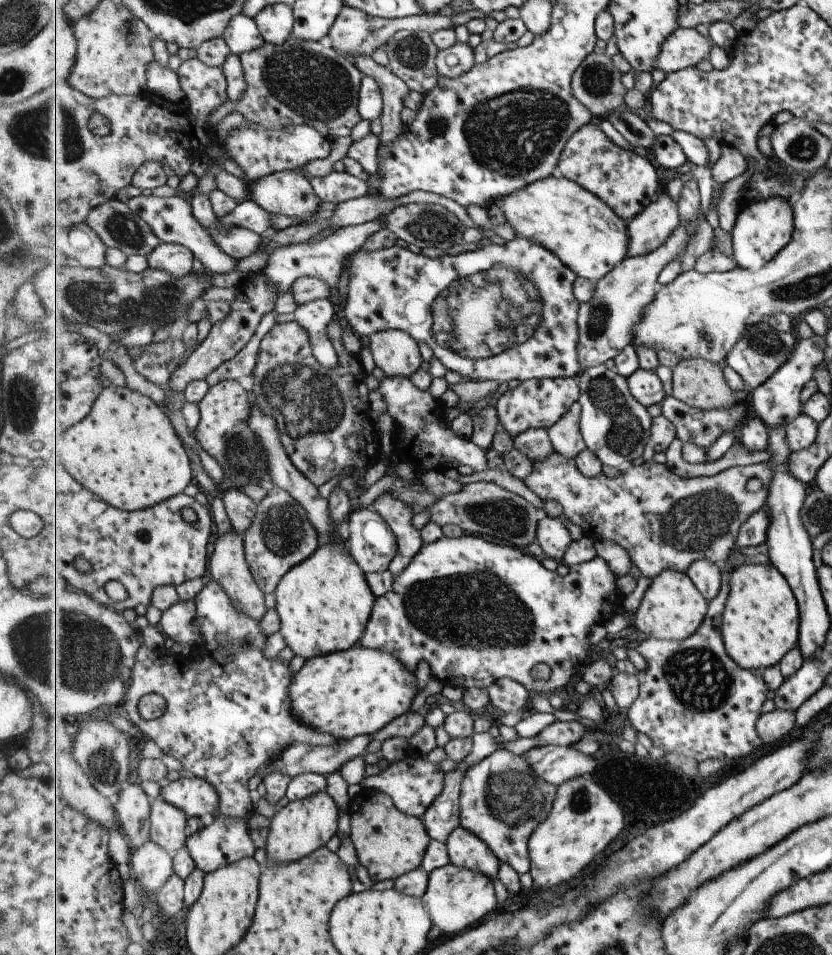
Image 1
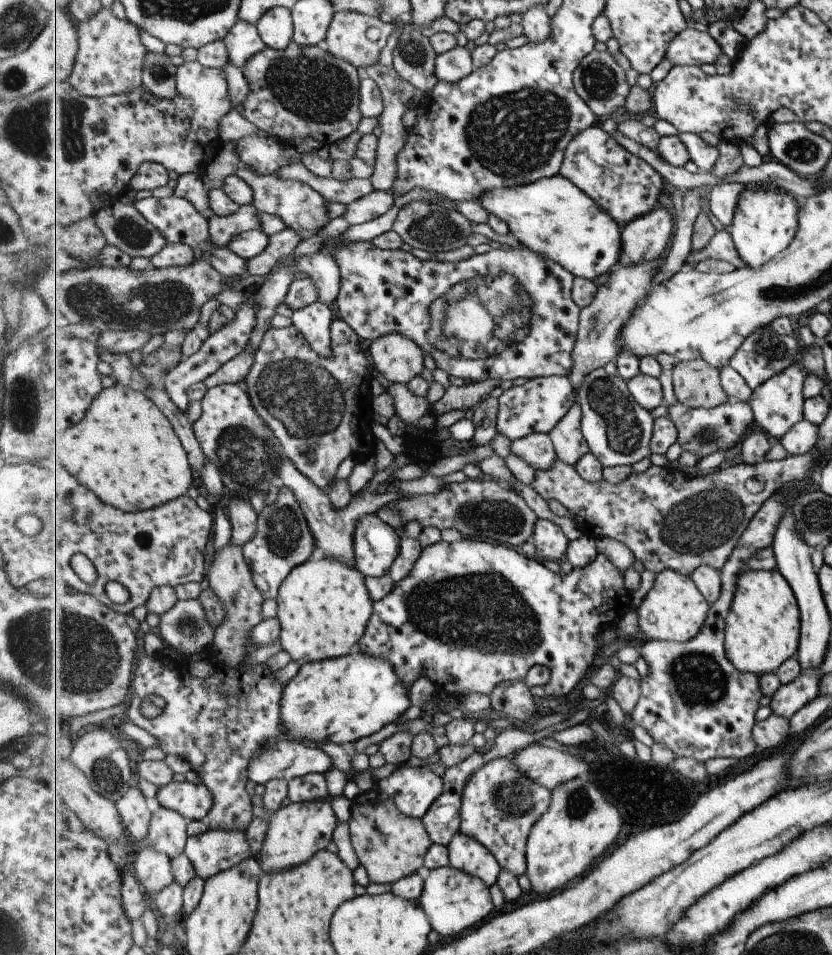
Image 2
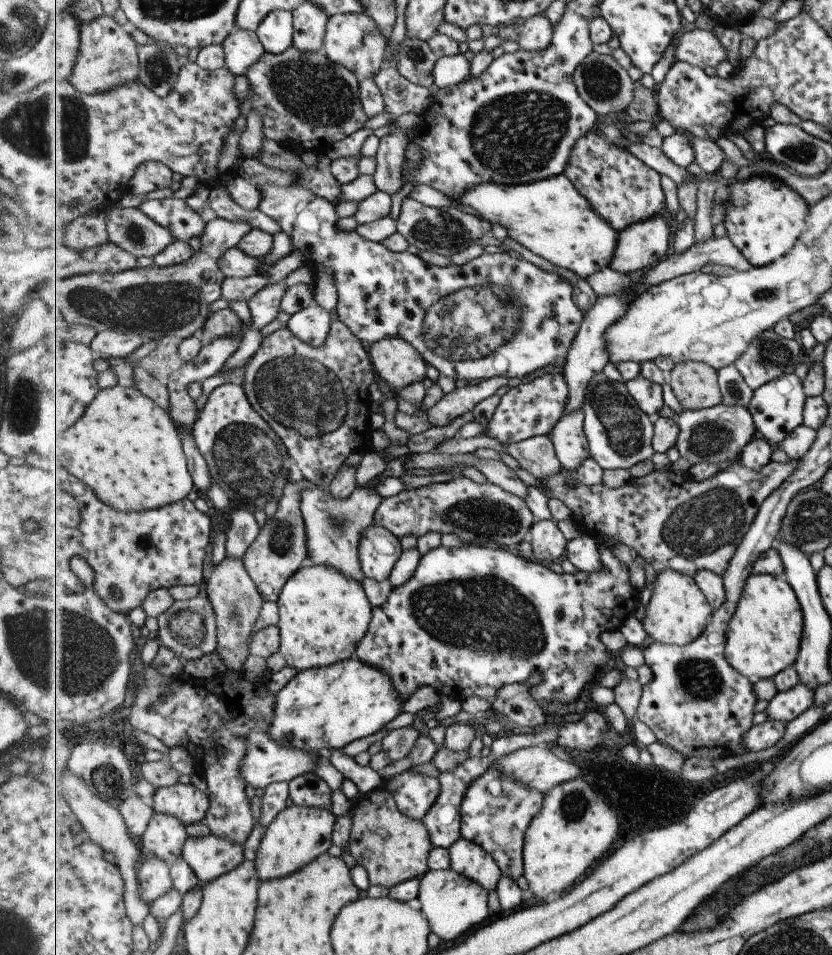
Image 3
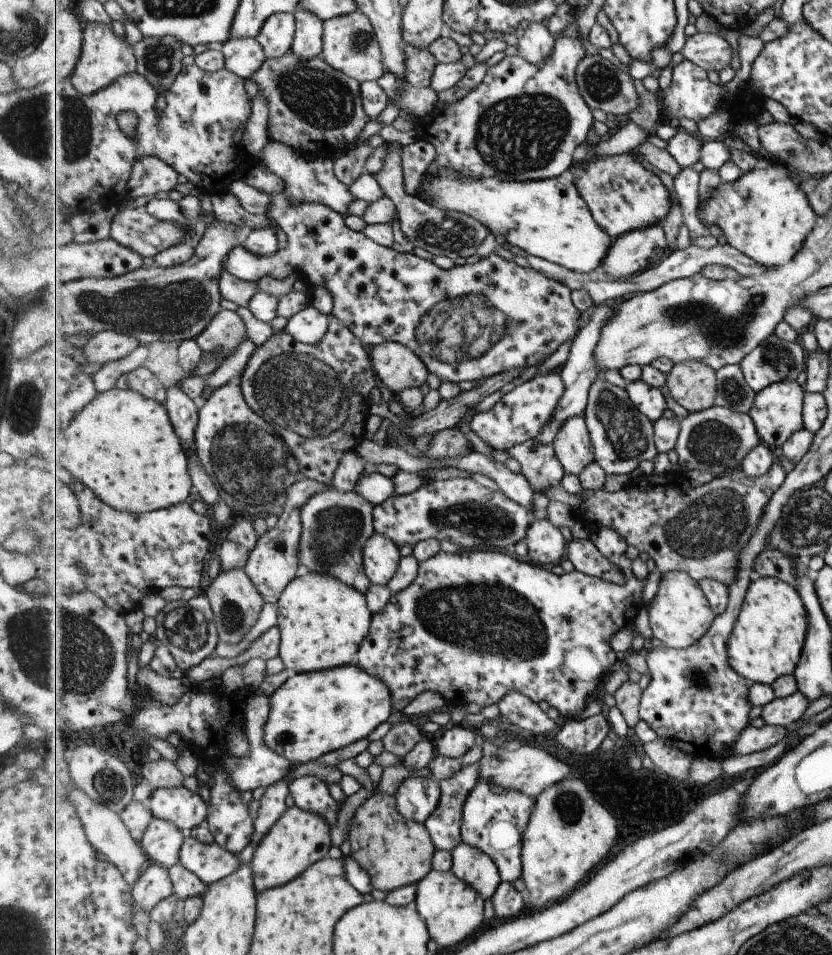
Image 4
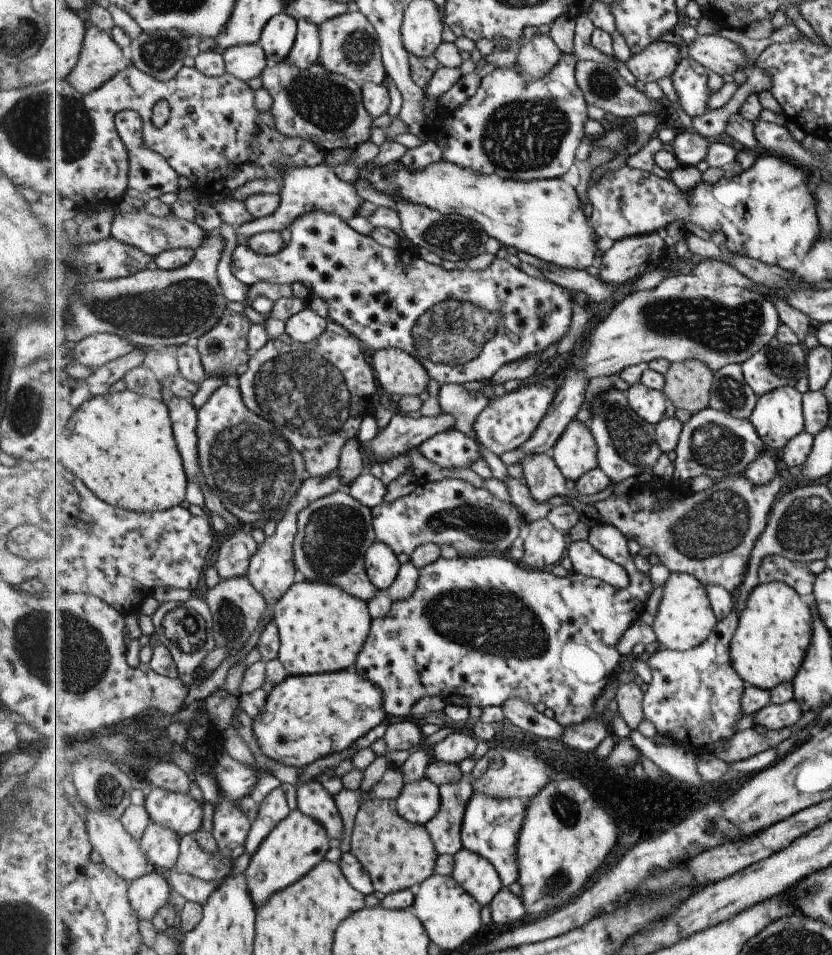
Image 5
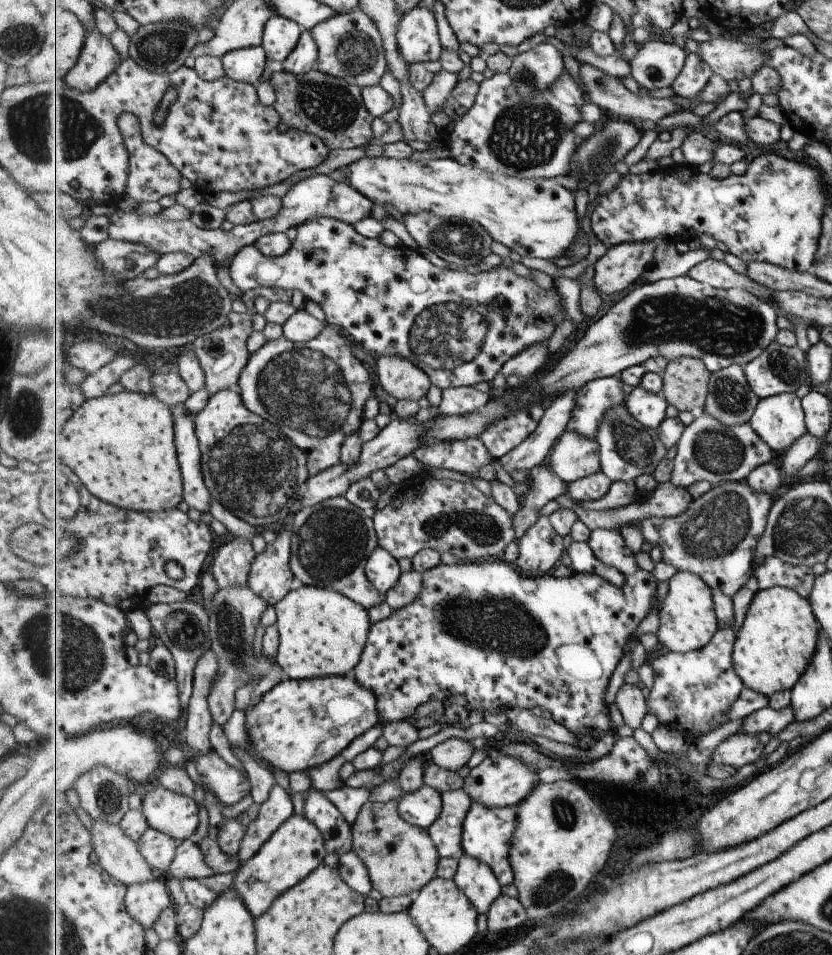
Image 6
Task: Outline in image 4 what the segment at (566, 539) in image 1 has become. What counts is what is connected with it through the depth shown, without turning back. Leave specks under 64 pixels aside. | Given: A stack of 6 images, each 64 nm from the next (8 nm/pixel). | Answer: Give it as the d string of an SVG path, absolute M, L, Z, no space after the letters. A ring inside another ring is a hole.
M548 518L532 522L525 539L527 547L529 547L531 564L549 568L561 563L561 558L565 556L565 552L563 552L565 544L569 542L563 538L559 529Z

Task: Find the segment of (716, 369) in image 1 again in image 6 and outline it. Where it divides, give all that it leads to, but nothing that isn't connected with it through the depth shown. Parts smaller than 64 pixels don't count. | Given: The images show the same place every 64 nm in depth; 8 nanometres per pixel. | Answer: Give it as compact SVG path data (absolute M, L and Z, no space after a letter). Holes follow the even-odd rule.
M685 356L669 361L663 372L664 397L677 411L702 412L712 382L712 372L704 360Z

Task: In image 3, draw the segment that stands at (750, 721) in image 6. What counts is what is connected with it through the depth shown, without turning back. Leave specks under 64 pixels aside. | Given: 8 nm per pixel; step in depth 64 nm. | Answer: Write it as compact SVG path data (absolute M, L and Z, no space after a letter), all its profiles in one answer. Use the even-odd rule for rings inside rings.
M803 682L797 684L793 690L778 692L765 709L768 719L785 724L795 720L813 706L813 692L813 688L809 688Z

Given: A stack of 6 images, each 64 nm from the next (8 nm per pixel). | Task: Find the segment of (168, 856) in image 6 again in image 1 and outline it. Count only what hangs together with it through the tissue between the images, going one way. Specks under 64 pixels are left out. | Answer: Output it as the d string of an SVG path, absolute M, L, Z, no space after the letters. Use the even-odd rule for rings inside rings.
M160 797L152 805L150 840L176 855L188 842L189 819L183 810Z

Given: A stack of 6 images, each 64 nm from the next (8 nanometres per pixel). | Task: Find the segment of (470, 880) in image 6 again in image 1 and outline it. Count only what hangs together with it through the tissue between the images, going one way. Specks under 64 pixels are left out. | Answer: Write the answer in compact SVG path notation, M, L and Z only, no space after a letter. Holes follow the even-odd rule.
M459 826L446 843L451 864L485 873L491 880L498 878L501 870L500 858L482 838Z

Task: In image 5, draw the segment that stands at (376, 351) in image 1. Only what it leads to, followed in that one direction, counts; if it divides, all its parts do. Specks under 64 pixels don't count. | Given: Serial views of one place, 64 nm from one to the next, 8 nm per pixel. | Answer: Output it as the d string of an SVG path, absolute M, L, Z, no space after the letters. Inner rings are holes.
M401 348L374 352L372 366L380 388L394 401L402 396L419 396L429 386L429 372Z

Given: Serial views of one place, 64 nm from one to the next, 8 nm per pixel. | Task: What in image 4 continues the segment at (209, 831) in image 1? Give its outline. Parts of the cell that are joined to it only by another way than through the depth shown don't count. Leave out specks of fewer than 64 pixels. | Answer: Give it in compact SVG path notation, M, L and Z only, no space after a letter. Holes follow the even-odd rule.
M191 833L185 834L180 852L180 863L209 885L237 872L244 860L242 856L235 856L221 848L217 841L215 844L203 844Z

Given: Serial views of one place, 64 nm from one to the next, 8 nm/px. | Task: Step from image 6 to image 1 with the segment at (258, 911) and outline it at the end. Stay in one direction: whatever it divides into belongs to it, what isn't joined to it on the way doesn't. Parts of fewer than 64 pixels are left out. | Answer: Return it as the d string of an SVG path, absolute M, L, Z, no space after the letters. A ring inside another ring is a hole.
M319 792L309 798L290 801L285 807L279 808L278 812L272 816L269 838L265 851L268 864L291 864L297 860L311 856L313 852L325 847L327 842L338 834L339 826L339 806L333 800L331 794Z

